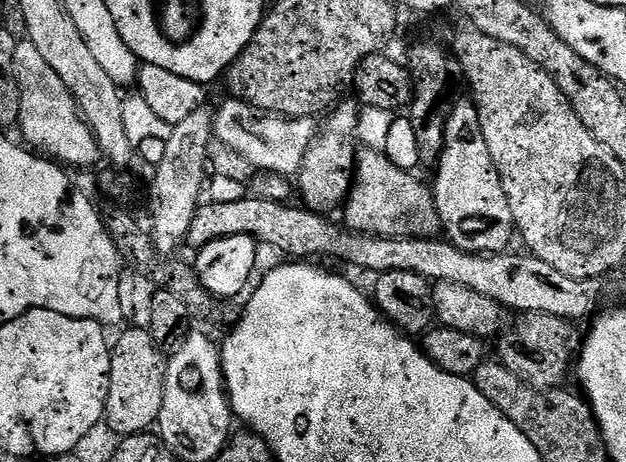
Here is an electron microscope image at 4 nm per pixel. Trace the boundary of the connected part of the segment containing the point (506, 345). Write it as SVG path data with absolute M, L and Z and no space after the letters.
M528 312L517 317L518 321L497 337L497 359L512 374L537 388L556 388L565 385L566 375L571 375L576 360L576 340L571 321L552 314Z

